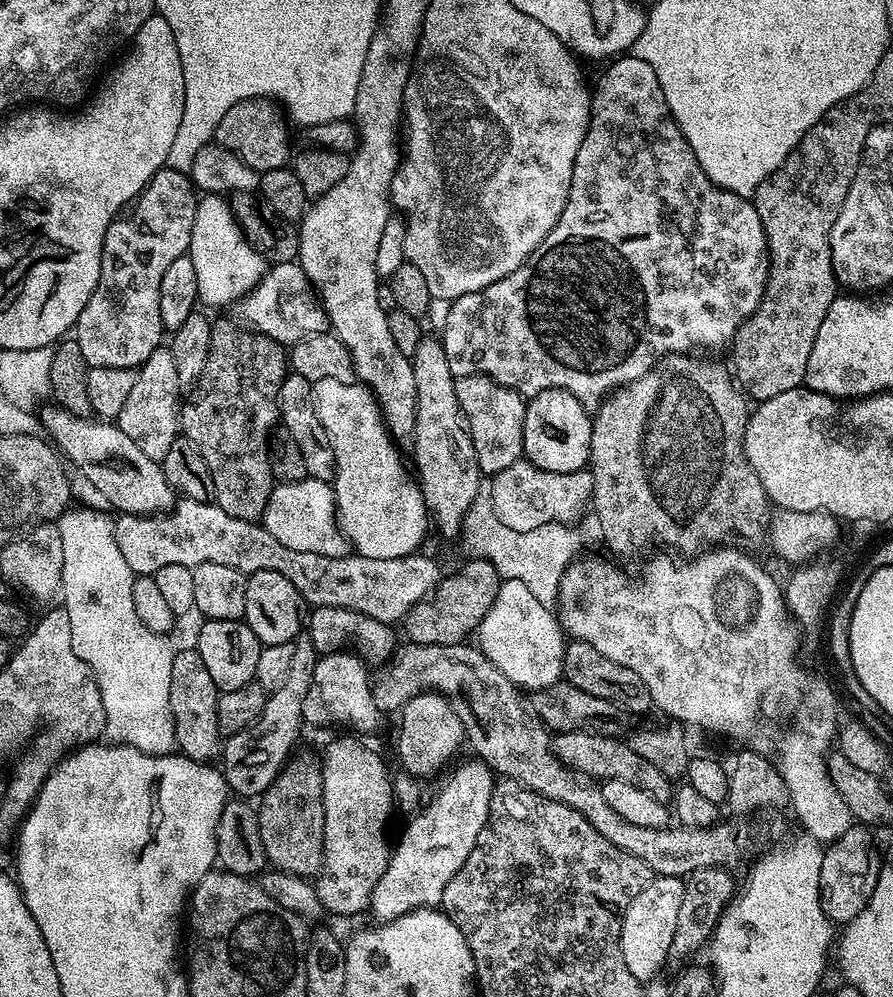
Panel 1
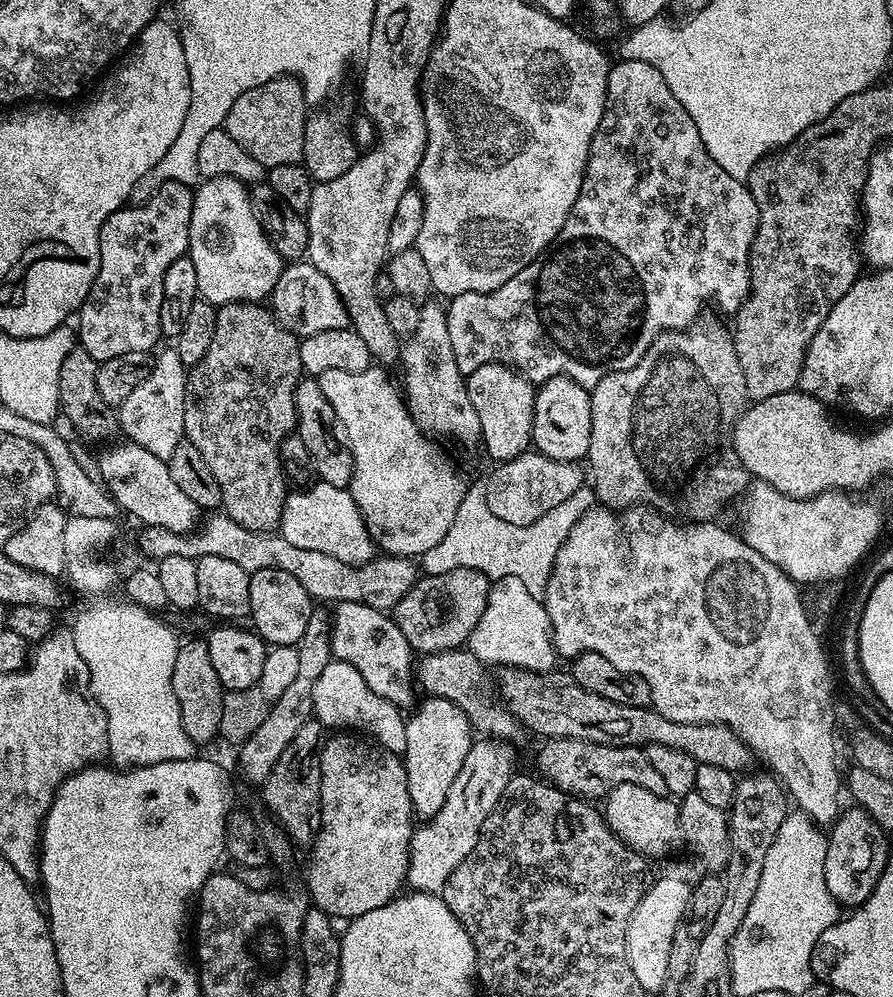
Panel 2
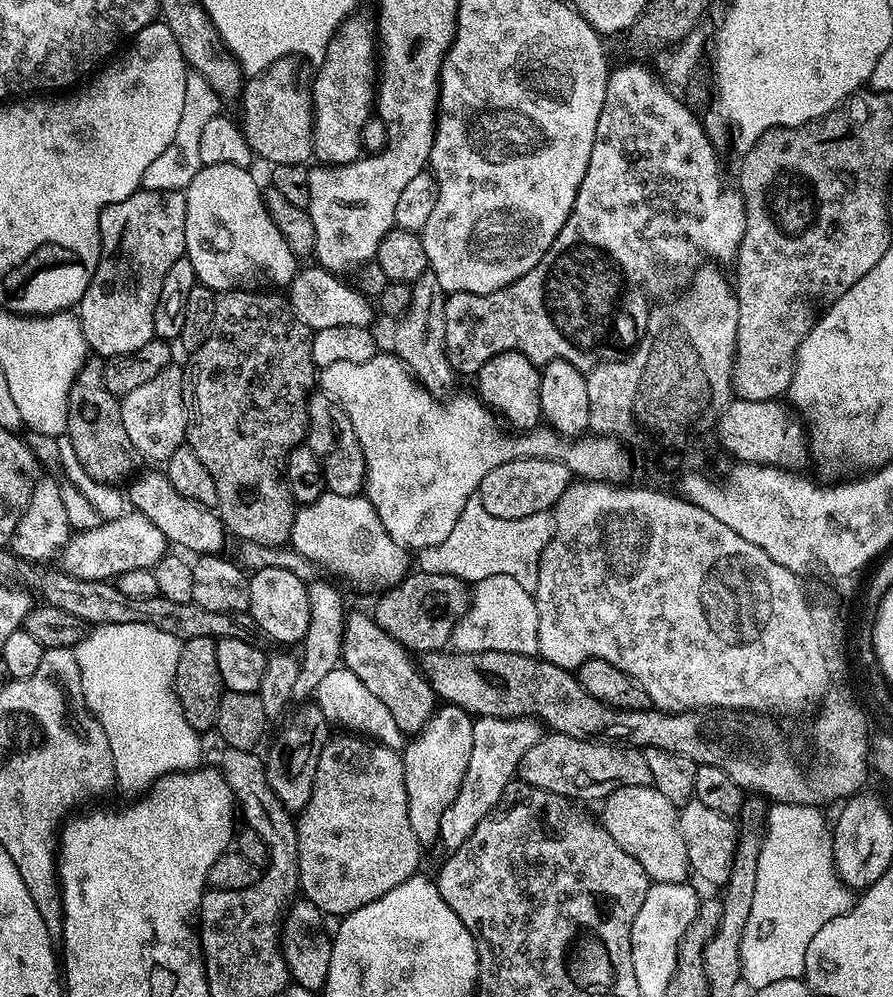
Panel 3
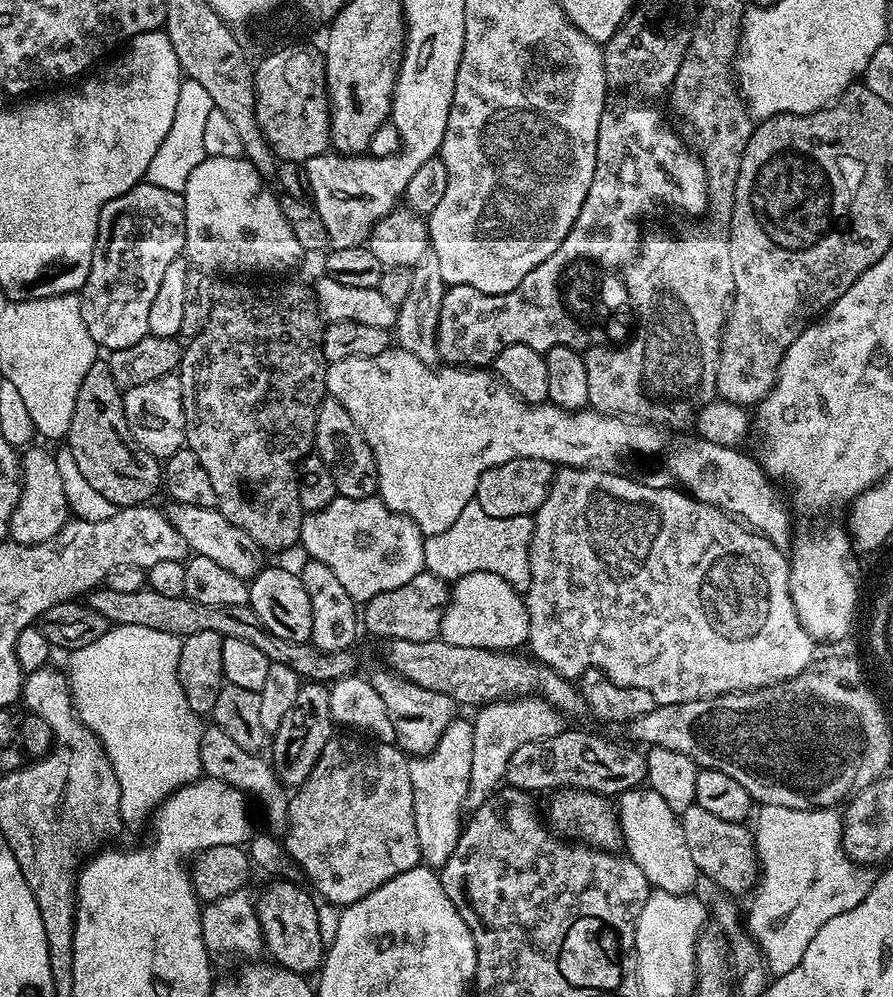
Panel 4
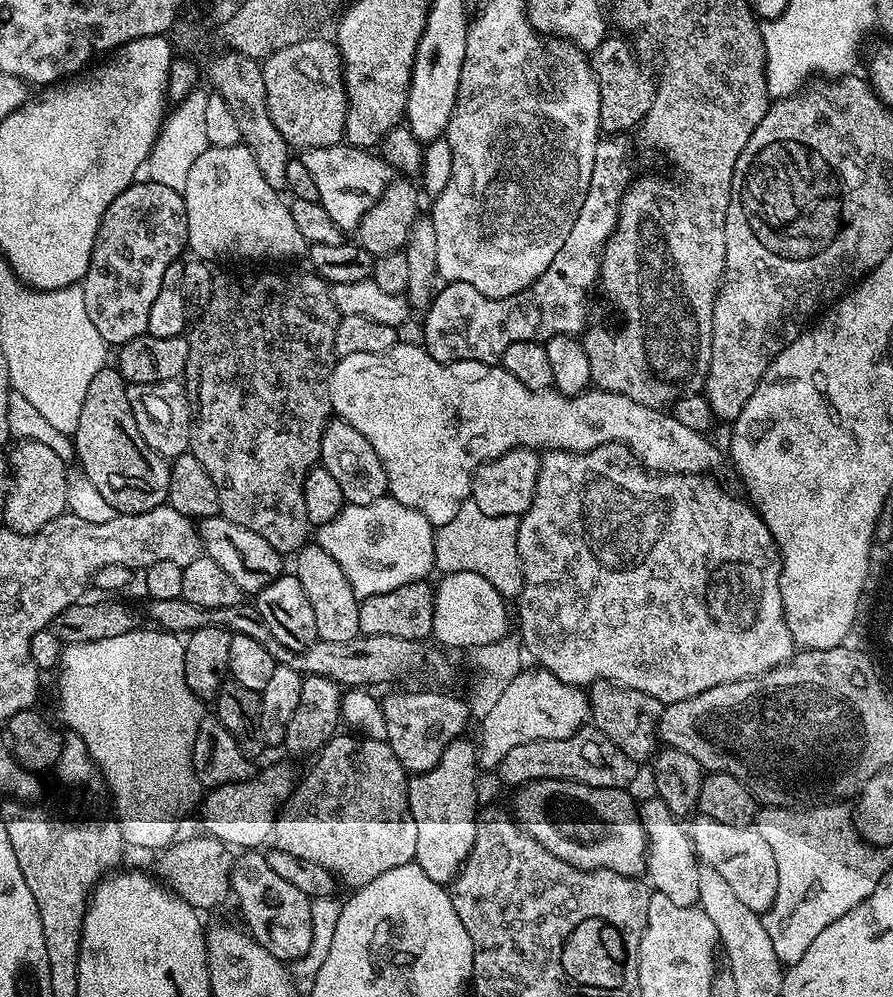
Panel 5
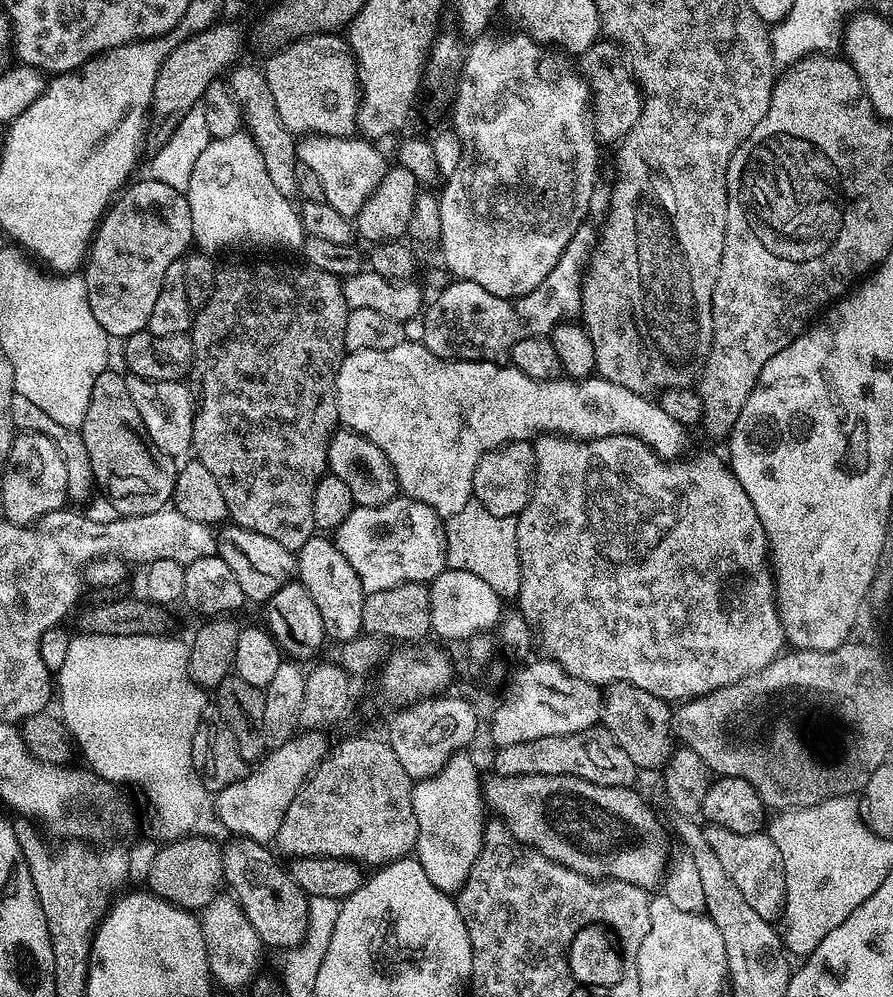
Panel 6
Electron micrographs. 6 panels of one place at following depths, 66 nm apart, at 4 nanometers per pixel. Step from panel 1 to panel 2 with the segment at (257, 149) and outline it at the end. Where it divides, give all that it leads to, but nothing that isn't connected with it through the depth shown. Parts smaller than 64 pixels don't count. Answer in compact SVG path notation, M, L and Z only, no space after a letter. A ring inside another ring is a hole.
M279 76L265 84L246 90L230 106L223 122L223 129L254 158L265 170L274 166L299 164L304 159L304 121L306 105L304 88L294 76Z

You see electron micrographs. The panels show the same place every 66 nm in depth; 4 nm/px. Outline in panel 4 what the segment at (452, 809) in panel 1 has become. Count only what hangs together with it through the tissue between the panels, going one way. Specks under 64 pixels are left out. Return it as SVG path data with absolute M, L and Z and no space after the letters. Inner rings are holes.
M518 696L506 700L496 700L493 704L483 705L472 720L474 730L474 755L470 761L470 786L467 803L472 806L483 804L493 792L505 783L504 775L510 756L518 746L550 738L565 731L566 717L563 712L541 696Z

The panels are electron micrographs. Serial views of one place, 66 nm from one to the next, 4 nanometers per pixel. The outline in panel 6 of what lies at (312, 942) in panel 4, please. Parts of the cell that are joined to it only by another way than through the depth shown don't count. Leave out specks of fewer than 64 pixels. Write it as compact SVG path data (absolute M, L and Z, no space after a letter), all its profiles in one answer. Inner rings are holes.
M232 838L222 848L223 883L232 887L231 895L242 906L246 918L250 918L250 926L254 926L261 945L289 950L304 937L309 897L292 881L289 869L285 865L283 868L275 855L269 845L259 844L257 840Z

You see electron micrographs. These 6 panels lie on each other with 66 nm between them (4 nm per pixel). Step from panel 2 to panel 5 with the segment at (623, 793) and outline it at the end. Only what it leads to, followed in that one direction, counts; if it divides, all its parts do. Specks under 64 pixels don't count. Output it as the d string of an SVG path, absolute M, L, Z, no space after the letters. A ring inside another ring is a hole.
M651 798L645 804L639 805L640 821L644 823L644 830L648 833L650 841L650 863L646 874L655 891L666 894L674 906L693 907L698 901L698 874L700 864L695 848L692 847L691 837L687 831L682 830L682 824L672 811L659 798Z

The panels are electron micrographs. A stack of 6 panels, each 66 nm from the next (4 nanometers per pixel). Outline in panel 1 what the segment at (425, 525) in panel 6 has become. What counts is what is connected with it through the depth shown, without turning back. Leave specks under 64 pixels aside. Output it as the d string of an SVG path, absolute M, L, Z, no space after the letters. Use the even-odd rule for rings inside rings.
M289 480L275 485L264 507L262 523L282 546L323 556L349 555L350 545L336 515L336 494L327 480Z

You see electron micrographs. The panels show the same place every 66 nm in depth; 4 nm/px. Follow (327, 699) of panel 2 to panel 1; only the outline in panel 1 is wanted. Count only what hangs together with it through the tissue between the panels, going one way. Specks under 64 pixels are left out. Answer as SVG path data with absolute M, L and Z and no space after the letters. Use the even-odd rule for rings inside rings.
M350 650L321 655L317 659L310 689L303 702L305 723L310 726L352 726L362 732L378 729L384 720L384 713L374 704L370 674L365 667L365 661Z

